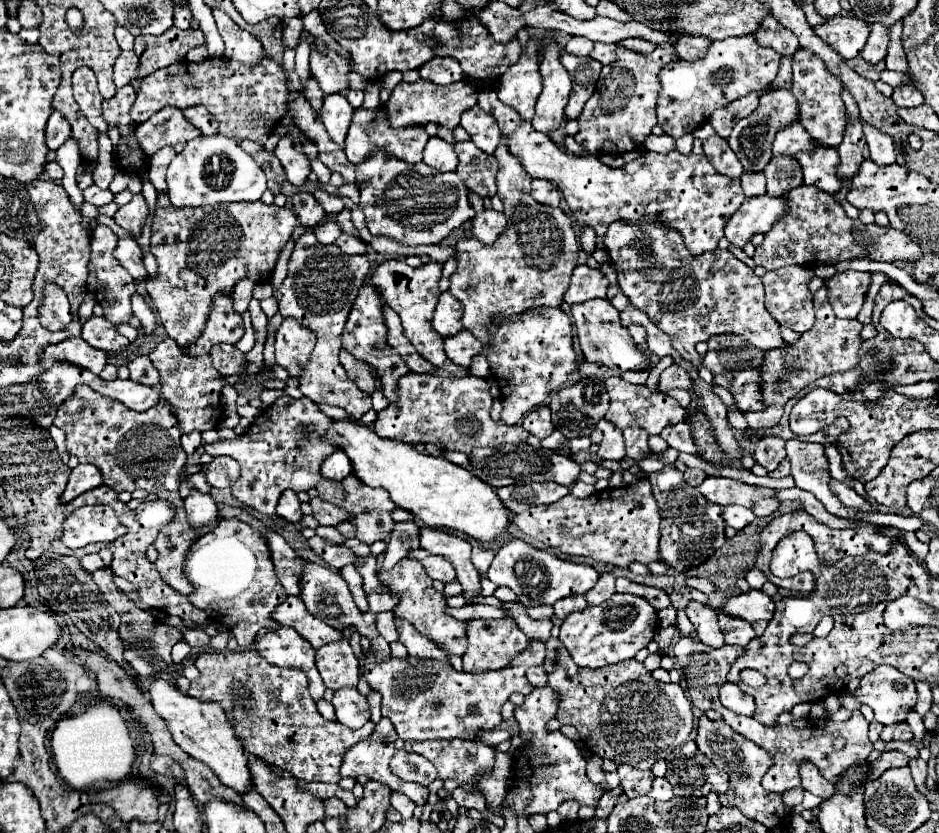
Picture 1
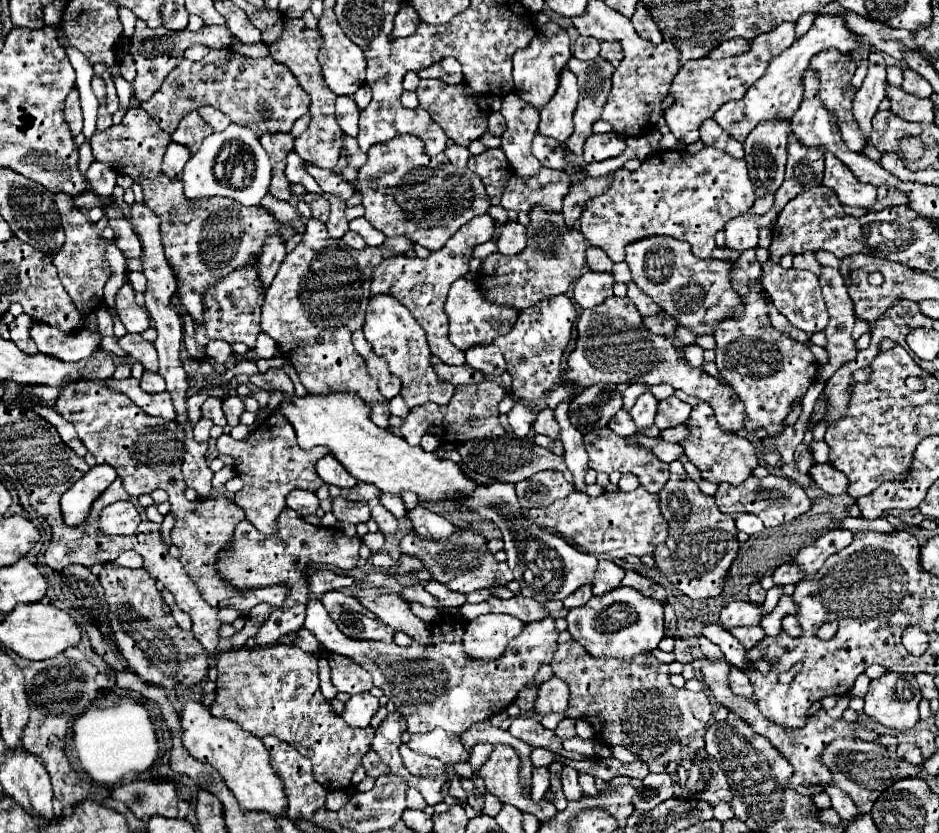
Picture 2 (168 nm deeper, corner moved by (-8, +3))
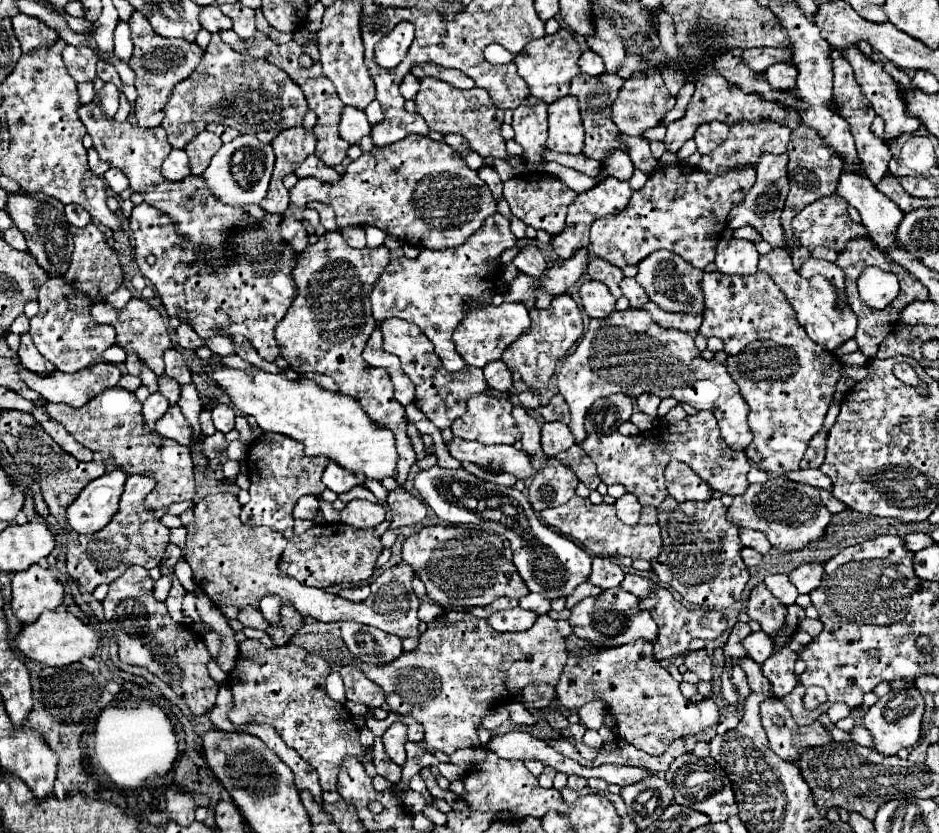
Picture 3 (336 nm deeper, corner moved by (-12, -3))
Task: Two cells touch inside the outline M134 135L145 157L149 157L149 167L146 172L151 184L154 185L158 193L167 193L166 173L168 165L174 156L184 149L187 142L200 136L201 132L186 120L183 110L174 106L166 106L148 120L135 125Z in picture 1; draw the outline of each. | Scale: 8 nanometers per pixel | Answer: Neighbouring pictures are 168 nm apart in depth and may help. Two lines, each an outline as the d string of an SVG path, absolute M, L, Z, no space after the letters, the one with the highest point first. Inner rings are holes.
M166 106L148 120L135 125L134 135L145 157L152 157L167 146L180 153L187 142L200 136L201 132L186 120L183 110Z
M167 146L149 157L149 167L146 172L158 193L167 193L166 173L168 165L176 154L172 146Z

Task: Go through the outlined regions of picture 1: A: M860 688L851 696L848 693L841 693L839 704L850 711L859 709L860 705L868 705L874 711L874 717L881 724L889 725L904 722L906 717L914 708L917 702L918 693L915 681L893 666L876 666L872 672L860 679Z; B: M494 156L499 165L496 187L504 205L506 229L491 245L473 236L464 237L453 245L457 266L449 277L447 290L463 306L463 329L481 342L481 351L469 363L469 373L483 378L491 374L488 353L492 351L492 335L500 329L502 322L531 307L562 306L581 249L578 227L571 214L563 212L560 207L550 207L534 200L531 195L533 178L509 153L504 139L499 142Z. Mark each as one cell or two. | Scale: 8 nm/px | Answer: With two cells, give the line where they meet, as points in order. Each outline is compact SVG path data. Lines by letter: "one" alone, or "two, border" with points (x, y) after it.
A: one
B: one

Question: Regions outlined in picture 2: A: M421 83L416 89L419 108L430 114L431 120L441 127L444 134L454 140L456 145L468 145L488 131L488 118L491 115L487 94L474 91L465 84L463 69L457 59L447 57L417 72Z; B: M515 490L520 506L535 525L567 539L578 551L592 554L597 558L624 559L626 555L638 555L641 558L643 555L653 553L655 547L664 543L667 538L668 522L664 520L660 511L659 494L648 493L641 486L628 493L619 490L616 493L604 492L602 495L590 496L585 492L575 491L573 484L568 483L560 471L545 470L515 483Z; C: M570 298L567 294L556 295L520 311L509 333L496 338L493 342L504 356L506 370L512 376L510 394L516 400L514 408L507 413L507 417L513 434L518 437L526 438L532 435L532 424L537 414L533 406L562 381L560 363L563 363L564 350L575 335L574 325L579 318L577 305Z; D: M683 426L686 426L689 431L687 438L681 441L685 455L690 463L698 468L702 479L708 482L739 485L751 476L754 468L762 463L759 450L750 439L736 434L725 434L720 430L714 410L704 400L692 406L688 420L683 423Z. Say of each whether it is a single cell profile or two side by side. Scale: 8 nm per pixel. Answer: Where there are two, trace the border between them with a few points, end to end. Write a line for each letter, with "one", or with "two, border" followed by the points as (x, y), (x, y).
A: two, border (421, 79), (439, 78), (448, 83), (464, 82)
B: two, border (574, 489), (566, 496), (558, 498), (546, 506), (531, 507), (526, 511)
C: one
D: one

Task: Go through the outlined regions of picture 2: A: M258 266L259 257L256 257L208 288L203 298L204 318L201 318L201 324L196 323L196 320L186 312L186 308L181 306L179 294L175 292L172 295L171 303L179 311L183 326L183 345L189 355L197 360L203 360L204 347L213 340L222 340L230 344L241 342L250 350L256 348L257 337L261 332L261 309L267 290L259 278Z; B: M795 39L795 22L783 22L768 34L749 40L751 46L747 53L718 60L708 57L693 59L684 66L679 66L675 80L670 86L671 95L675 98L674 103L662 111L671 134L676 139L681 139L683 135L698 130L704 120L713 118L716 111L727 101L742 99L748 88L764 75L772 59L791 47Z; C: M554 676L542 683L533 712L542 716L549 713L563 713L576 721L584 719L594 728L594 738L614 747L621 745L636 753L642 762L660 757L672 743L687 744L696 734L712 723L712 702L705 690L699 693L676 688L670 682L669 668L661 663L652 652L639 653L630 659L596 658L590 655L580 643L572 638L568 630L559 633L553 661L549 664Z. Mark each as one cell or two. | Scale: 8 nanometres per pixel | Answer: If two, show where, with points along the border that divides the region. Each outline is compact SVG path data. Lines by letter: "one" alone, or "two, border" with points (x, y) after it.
A: one
B: one
C: two, border (554, 676), (558, 676), (568, 688), (565, 712)

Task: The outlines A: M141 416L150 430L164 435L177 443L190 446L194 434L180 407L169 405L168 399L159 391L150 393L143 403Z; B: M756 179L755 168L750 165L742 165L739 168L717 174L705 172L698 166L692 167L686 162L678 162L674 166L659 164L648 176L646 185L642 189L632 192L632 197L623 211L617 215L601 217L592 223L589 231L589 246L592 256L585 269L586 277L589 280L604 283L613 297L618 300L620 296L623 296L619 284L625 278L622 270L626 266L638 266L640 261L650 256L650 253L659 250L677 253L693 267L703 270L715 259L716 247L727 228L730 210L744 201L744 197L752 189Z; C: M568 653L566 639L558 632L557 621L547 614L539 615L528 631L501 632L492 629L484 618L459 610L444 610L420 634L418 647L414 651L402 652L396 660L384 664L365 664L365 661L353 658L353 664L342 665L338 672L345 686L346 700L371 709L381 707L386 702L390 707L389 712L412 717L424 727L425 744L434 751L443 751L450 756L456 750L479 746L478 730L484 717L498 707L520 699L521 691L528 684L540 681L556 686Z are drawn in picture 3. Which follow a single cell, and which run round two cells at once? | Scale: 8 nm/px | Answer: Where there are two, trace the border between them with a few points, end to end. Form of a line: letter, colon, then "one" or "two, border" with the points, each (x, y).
A: two, border (170, 405), (163, 415), (154, 422), (155, 430)
B: two, border (592, 255), (607, 260), (621, 270)
C: two, border (352, 664), (381, 688), (385, 701)

